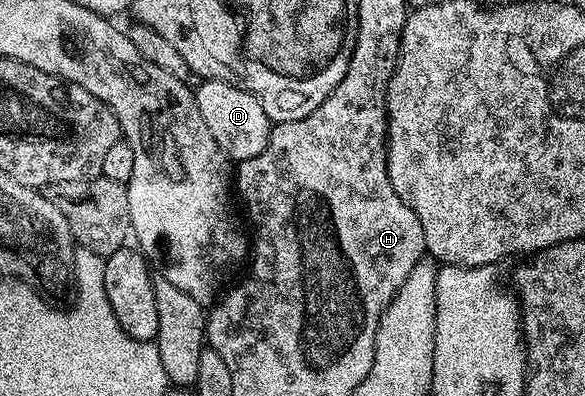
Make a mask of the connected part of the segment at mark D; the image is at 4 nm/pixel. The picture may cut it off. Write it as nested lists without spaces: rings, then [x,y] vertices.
[[[205,79],[194,88],[197,109],[213,133],[213,141],[231,161],[242,161],[257,157],[271,136],[273,126],[258,97],[248,88],[237,83],[226,83],[223,79]]]

